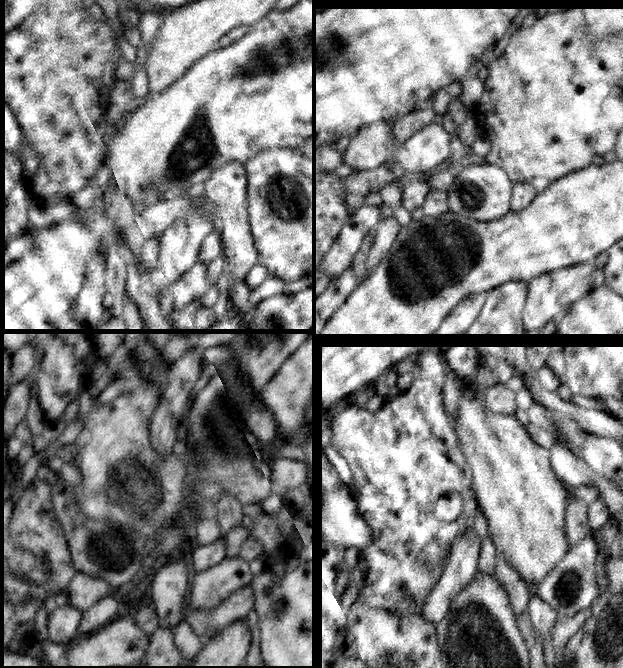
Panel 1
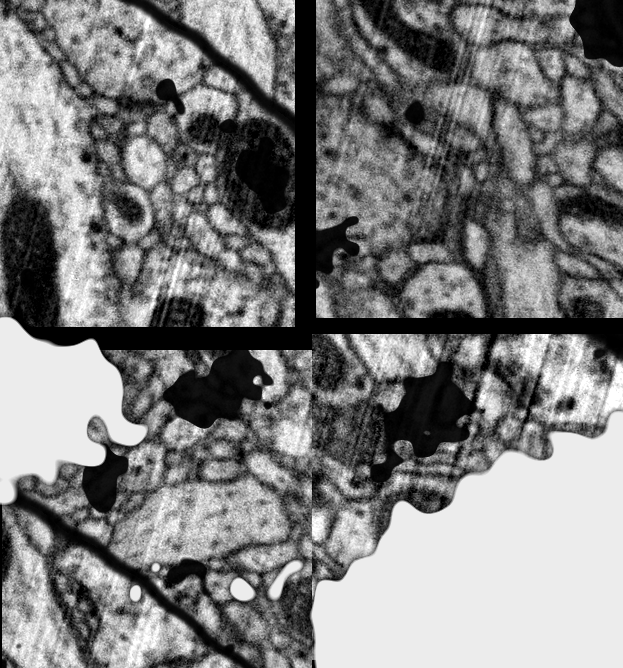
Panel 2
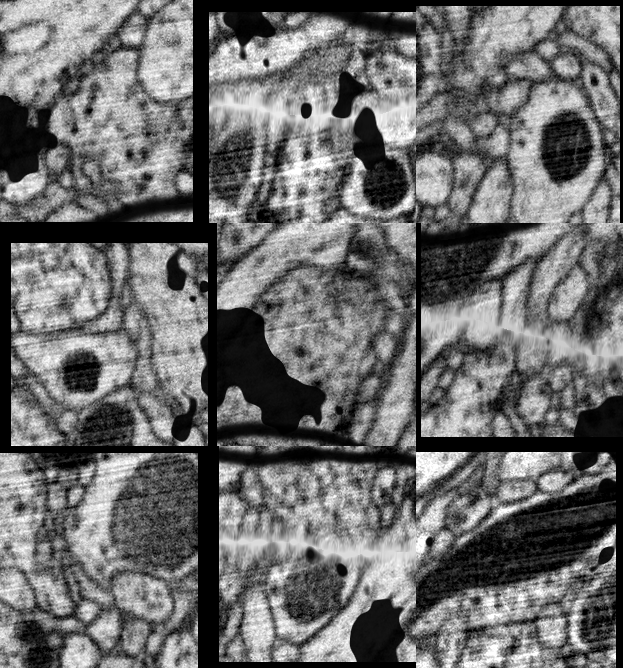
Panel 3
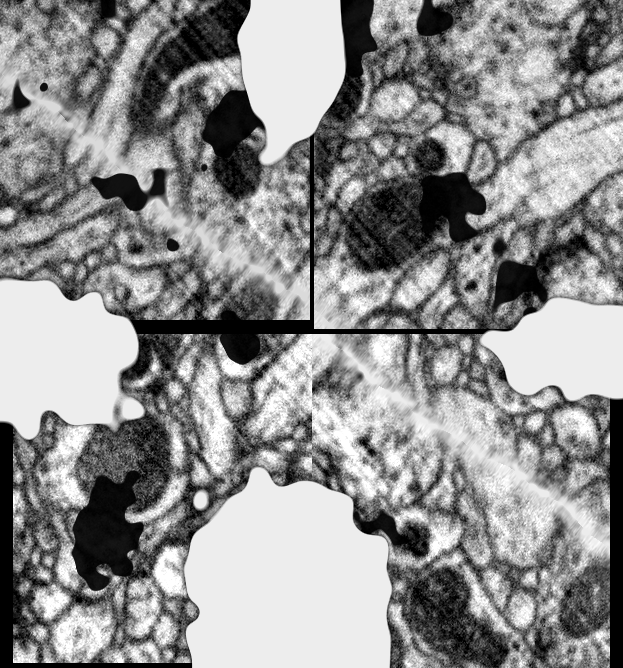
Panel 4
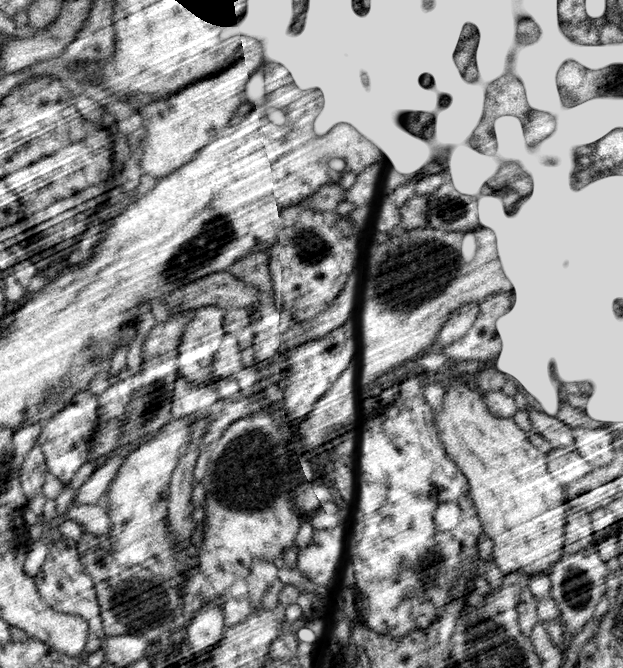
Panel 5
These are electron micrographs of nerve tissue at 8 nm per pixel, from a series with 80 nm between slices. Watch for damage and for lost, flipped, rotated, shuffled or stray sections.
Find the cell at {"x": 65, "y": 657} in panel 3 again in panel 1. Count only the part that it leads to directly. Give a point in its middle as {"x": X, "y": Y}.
{"x": 65, "y": 623}

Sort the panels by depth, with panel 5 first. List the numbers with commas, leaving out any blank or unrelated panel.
5, 1, 2, 4, 3

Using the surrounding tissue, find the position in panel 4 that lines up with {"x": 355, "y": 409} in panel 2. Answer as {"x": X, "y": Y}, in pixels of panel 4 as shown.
{"x": 226, "y": 370}

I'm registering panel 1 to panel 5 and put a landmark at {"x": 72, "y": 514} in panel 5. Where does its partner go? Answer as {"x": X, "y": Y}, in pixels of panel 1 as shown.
{"x": 53, "y": 451}

